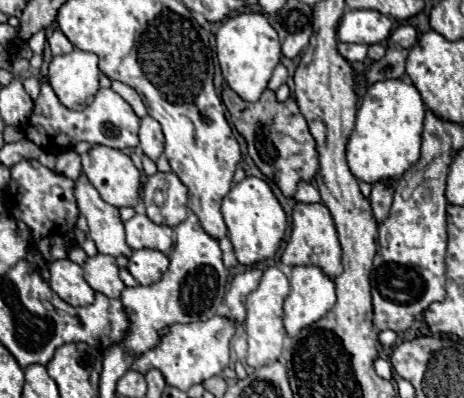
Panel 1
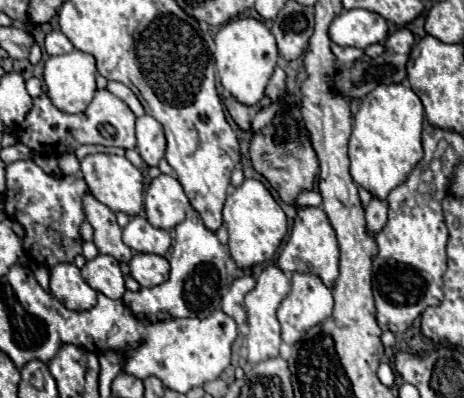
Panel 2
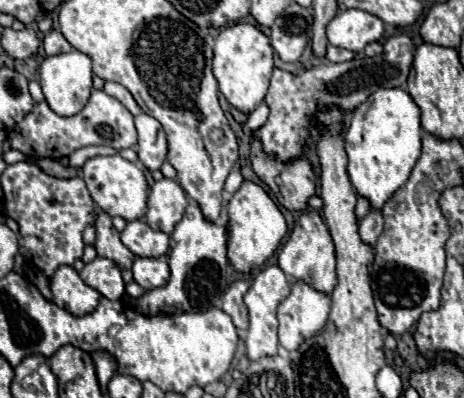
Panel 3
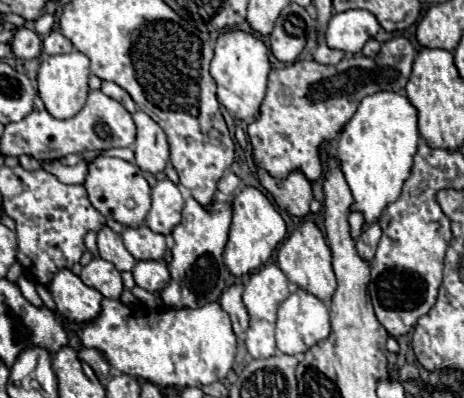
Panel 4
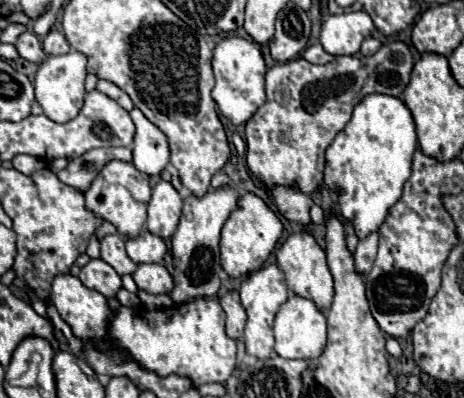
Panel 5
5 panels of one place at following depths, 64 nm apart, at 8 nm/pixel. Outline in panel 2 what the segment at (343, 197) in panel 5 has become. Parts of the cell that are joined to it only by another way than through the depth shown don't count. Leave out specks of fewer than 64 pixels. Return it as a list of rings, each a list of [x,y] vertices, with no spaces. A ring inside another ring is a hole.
[[[380,84],[360,104],[354,116],[348,156],[352,180],[374,198],[386,200],[388,192],[408,178],[408,172],[422,160],[422,122],[424,108],[420,98],[404,84]]]

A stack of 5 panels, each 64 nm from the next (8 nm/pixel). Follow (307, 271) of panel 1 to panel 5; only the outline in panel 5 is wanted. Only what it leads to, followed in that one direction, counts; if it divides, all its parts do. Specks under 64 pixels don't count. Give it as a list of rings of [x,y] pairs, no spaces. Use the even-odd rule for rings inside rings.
[[[292,294],[286,304],[278,310],[274,320],[274,350],[278,356],[288,360],[312,360],[318,358],[326,344],[326,316],[316,308],[312,300]]]

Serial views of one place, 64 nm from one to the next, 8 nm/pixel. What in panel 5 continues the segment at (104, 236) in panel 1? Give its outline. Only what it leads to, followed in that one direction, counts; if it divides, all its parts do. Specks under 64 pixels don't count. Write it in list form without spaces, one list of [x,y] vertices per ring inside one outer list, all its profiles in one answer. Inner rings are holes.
[[[110,234],[110,236],[106,236],[106,238],[100,240],[100,258],[106,264],[110,264],[120,276],[136,272],[136,262],[132,262],[126,256],[124,240],[118,234]]]

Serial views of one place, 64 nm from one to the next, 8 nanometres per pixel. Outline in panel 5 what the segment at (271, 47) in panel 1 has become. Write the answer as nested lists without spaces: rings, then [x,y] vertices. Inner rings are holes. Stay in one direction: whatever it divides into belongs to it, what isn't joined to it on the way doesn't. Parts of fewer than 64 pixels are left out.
[[[226,36],[218,46],[214,48],[214,58],[212,58],[212,68],[214,68],[214,78],[216,84],[212,88],[212,98],[216,102],[218,114],[224,116],[230,124],[240,126],[246,124],[248,118],[264,104],[266,94],[264,94],[264,74],[266,74],[266,64],[260,52],[260,46],[248,38],[240,36]]]

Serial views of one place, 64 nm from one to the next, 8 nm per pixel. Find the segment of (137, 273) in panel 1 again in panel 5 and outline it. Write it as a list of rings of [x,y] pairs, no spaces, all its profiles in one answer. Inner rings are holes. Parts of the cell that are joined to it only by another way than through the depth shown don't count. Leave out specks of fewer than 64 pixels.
[[[138,264],[132,278],[148,294],[170,294],[174,288],[174,280],[164,264]]]

